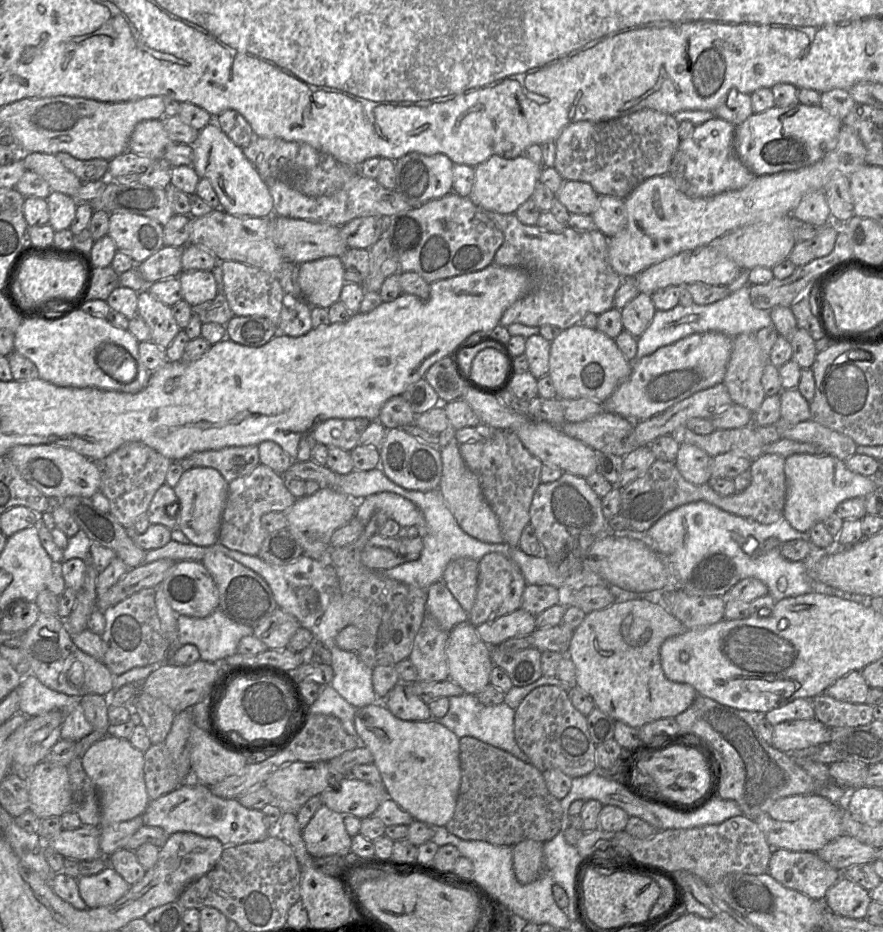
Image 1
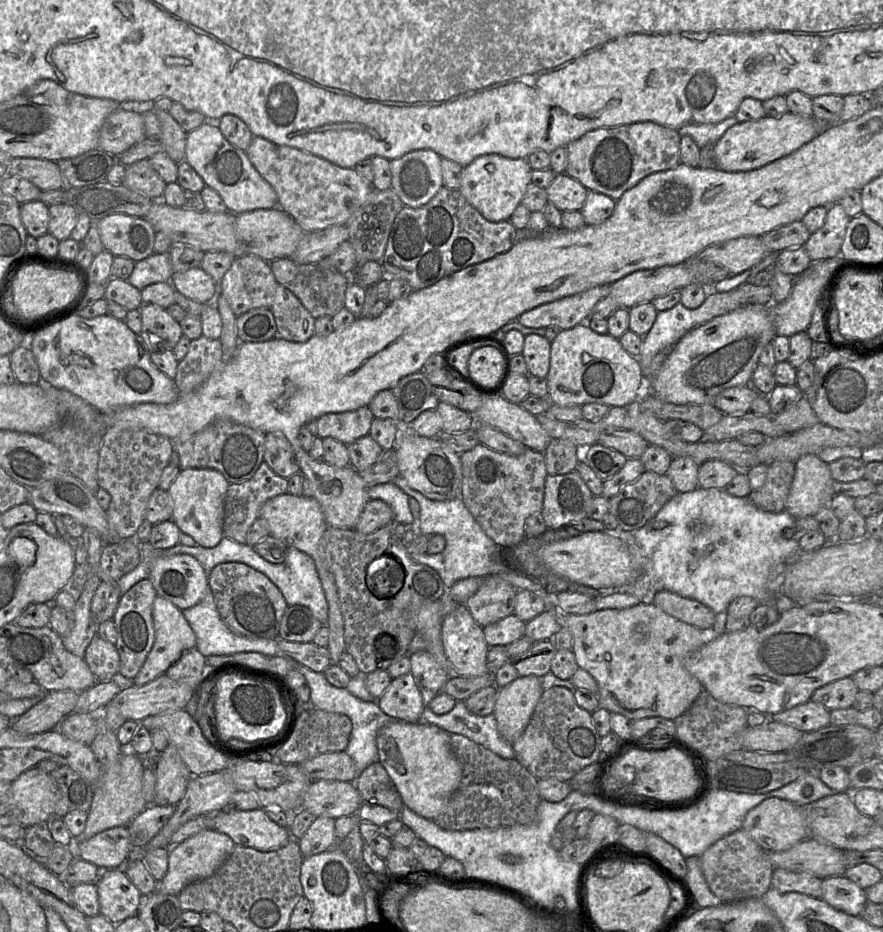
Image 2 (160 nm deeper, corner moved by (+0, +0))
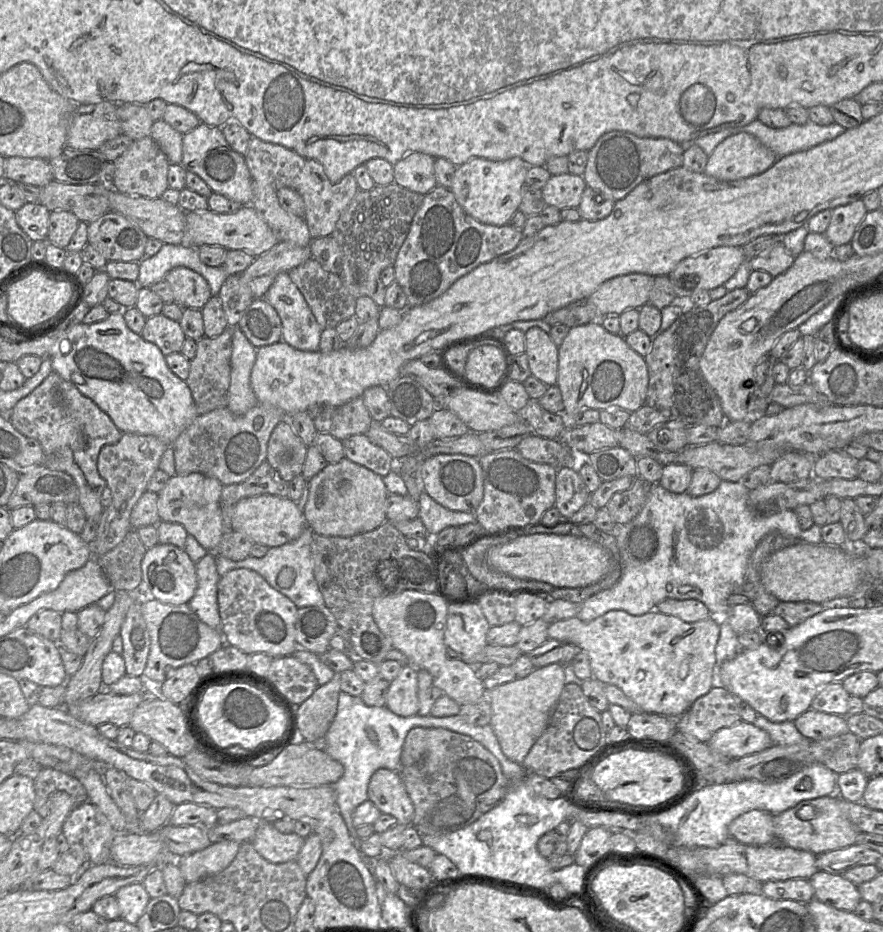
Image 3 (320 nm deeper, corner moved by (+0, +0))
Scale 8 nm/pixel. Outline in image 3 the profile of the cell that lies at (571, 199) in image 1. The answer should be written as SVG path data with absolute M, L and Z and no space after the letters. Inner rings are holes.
M566 173L551 175L541 191L546 205L562 210L577 208L586 186L582 176Z

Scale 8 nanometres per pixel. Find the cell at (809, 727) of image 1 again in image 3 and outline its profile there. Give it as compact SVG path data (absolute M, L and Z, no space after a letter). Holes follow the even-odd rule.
M741 720L733 726L719 729L707 744L714 751L733 759L761 752L773 743L766 731Z

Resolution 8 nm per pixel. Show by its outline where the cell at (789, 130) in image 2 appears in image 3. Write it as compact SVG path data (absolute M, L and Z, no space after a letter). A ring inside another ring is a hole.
M736 132L708 156L704 173L723 181L735 181L759 175L769 169L779 157L756 137Z

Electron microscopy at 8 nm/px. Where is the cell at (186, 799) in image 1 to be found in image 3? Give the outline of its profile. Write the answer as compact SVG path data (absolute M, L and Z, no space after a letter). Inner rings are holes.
M259 821L254 838L251 841L254 849L267 861L272 863L285 863L296 860L305 839L292 832L284 834L278 831L271 821Z

